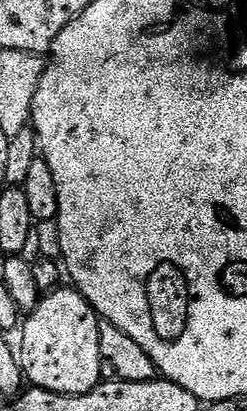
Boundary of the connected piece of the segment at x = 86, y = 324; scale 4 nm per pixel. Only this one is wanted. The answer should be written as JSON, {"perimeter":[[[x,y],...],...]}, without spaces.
{"perimeter":[[[56,289],[48,291],[40,298],[34,311],[22,320],[23,336],[17,343],[17,354],[26,382],[33,387],[40,387],[58,395],[80,395],[89,393],[104,378],[105,364],[101,357],[99,324],[101,322],[87,298],[74,289]]]}

